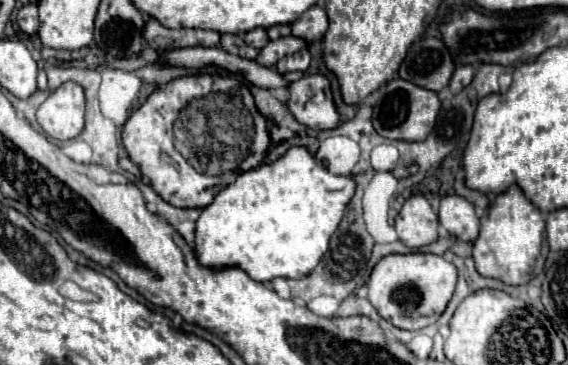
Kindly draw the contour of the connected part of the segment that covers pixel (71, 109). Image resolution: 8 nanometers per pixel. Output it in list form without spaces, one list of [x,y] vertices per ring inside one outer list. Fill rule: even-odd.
[[[68,81],[48,95],[38,107],[36,117],[46,135],[68,141],[78,137],[84,129],[84,105],[84,89],[78,83]]]

